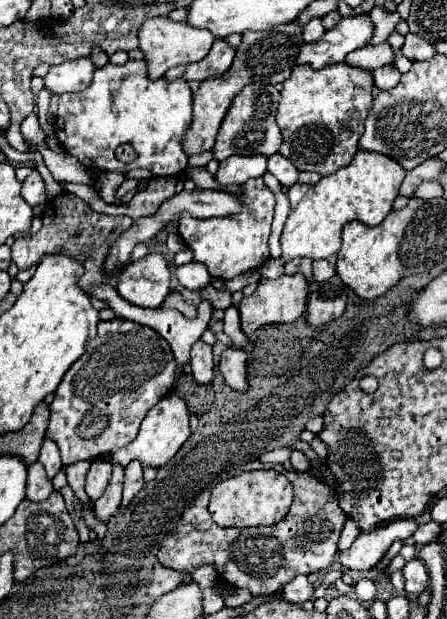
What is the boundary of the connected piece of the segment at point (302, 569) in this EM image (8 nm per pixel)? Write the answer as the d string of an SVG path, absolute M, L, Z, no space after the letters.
M257 460L256 468L273 469L277 473L283 473L293 483L295 499L287 517L273 527L219 527L207 511L211 489L203 489L203 493L199 493L199 497L195 497L195 501L187 505L177 525L161 541L157 559L163 567L189 573L199 565L215 565L221 583L247 589L253 597L277 591L295 575L309 575L329 569L329 565L339 555L337 539L341 535L343 523L347 521L347 515L339 507L333 489L311 477L309 473L285 471L277 463L264 465Z

